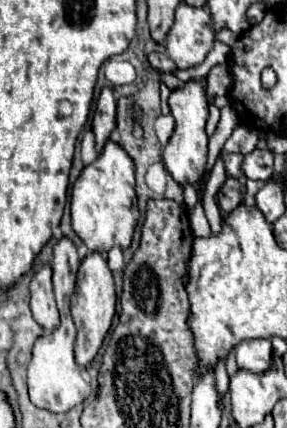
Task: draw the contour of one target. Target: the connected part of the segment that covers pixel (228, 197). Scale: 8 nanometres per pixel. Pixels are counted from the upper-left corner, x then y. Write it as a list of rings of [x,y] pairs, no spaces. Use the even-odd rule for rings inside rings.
[[[226,179],[222,189],[216,195],[216,201],[224,213],[234,211],[244,199],[244,185],[238,179]]]

